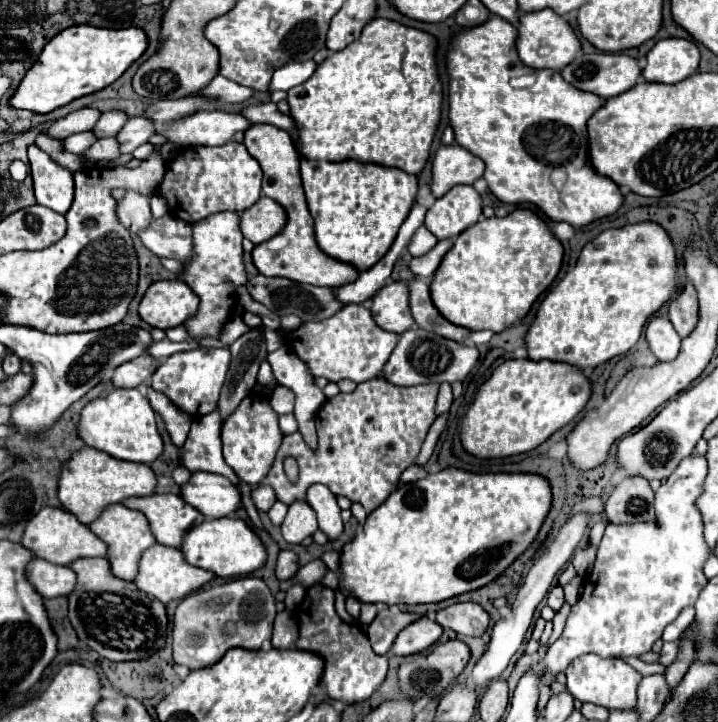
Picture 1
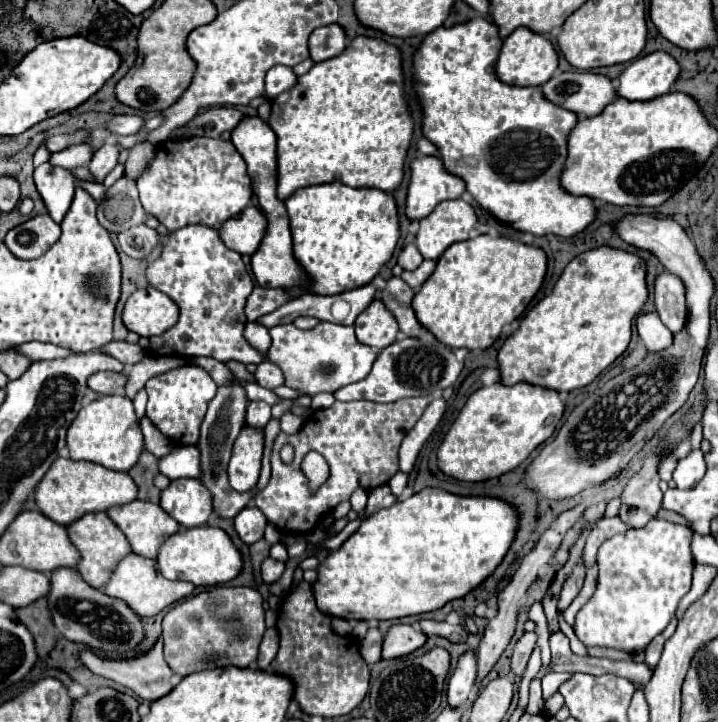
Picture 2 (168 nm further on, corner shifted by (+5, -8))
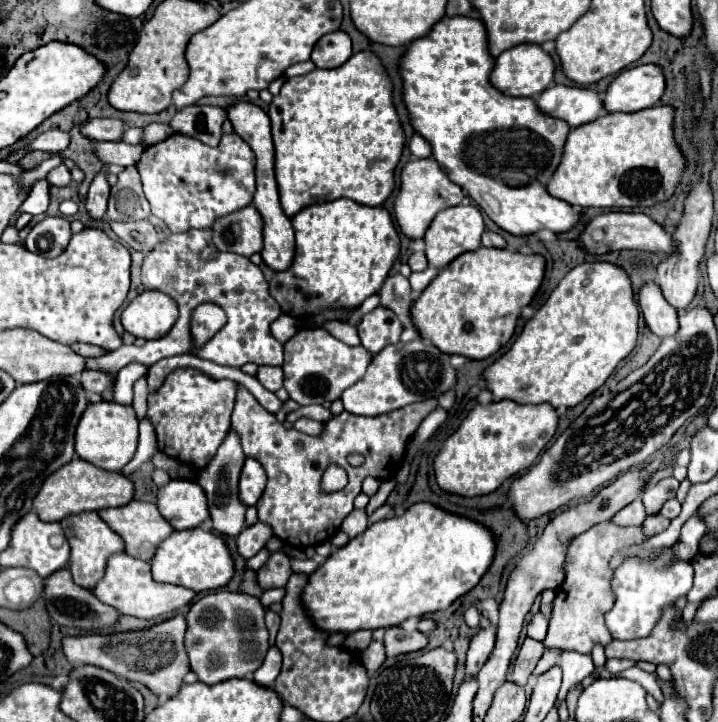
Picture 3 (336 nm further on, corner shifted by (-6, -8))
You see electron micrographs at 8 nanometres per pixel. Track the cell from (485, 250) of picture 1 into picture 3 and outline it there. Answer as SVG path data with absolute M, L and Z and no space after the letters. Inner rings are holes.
M480 246L474 252L464 252L454 258L436 278L428 284L428 290L412 304L412 320L424 340L430 340L438 350L446 354L462 354L472 360L482 360L496 354L514 334L516 320L524 306L528 306L544 280L546 260L540 254L524 256L506 248Z

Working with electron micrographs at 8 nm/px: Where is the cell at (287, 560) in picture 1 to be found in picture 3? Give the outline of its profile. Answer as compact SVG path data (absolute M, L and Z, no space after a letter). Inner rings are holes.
M274 552L270 556L270 560L258 570L258 584L264 590L282 588L282 586L286 586L290 574L292 574L290 558L284 552Z

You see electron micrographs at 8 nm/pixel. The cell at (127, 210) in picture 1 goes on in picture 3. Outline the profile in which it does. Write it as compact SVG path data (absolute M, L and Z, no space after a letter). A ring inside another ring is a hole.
M130 166L118 176L116 186L112 186L106 218L112 222L128 222L128 220L146 220L148 216L150 204L142 192L140 174L136 166Z

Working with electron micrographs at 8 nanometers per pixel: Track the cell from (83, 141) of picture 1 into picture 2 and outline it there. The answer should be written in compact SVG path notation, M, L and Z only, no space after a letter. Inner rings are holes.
M45 162L35 168L35 186L49 210L49 216L61 224L75 192L75 178L71 172Z

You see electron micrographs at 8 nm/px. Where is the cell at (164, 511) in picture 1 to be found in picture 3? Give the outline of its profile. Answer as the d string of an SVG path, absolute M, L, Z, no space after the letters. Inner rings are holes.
M132 500L120 508L100 510L102 520L122 536L126 542L126 554L148 560L154 558L162 540L166 540L174 528L158 512L156 504Z

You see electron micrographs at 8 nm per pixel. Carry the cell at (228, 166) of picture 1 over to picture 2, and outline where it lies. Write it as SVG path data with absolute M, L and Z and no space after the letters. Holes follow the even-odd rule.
M221 138L165 140L155 148L153 162L137 178L139 200L147 214L155 216L169 232L189 224L219 228L251 202L247 166L235 146Z

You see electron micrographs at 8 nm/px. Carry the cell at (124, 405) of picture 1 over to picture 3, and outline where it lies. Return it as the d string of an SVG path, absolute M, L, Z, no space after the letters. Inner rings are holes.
M98 402L88 404L76 428L76 454L104 470L120 472L136 454L138 448L138 416L132 406L122 406L118 402Z

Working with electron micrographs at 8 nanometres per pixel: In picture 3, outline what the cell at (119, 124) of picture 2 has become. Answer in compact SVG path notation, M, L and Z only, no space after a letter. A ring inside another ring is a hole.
M96 118L82 126L82 134L92 140L120 140L126 130L126 124L118 118Z

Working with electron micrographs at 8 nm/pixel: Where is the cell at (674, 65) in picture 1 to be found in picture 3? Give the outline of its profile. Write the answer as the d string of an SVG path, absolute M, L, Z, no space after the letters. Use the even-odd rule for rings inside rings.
M656 64L628 68L618 74L604 96L608 112L638 112L656 106L666 90L664 70Z

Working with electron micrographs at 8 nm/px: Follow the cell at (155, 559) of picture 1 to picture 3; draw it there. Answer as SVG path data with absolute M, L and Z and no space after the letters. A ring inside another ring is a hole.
M126 552L114 554L110 558L110 562L106 566L104 578L96 584L96 588L92 592L104 604L110 604L116 610L120 610L120 614L136 616L136 618L158 618L158 616L164 616L168 612L174 612L174 610L190 604L192 598L196 596L194 590L188 590L184 586L172 586L172 584L156 582L152 578L150 564L144 562L144 560L138 560L138 558L128 556Z

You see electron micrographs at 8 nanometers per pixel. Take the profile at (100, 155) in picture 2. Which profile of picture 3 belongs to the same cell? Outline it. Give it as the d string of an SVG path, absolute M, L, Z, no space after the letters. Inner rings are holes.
M100 170L96 178L90 184L88 190L88 200L86 200L86 210L92 218L102 218L106 214L106 204L110 196L110 184L108 184L108 172Z

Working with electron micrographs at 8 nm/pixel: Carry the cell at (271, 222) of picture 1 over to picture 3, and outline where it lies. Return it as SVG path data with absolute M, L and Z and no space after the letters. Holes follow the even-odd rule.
M246 206L220 218L214 226L214 244L218 250L252 256L262 250L262 218L254 206Z

